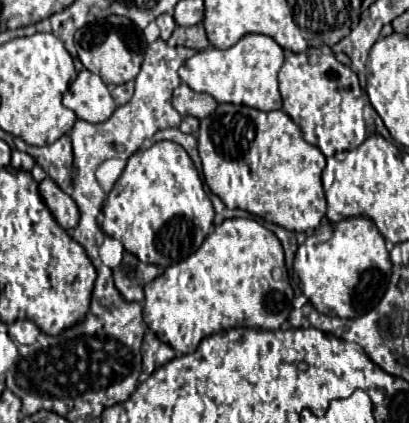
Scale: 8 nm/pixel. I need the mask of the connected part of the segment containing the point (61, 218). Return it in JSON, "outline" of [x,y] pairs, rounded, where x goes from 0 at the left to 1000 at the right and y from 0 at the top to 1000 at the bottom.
{"outline":[[[105,423],[95,433],[95,461],[105,466],[110,485],[120,489],[125,508],[139,518],[139,527],[154,541],[178,541],[193,527],[193,494],[183,485],[183,475],[154,456],[125,423]]]}

